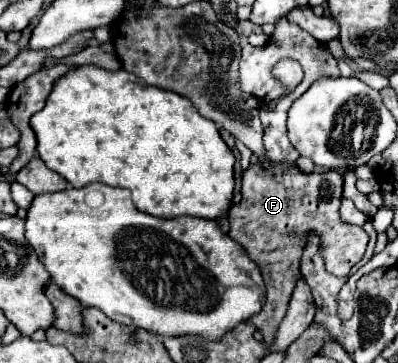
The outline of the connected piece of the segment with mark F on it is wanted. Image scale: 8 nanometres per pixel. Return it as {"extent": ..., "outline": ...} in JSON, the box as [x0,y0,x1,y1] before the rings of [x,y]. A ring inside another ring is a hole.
{"extent":[228,161,368,347],"outline":[[[270,161],[266,167],[262,163],[256,163],[244,171],[242,201],[230,209],[228,221],[230,221],[230,237],[246,249],[246,253],[250,255],[250,259],[254,259],[254,263],[258,263],[266,279],[266,303],[258,315],[248,319],[248,323],[254,323],[256,329],[262,331],[266,347],[270,347],[270,343],[274,341],[278,323],[286,315],[292,291],[300,279],[300,257],[302,249],[308,243],[308,233],[316,233],[320,237],[322,259],[326,263],[328,273],[334,273],[336,277],[346,277],[350,273],[350,267],[362,259],[368,245],[368,235],[364,229],[356,229],[340,221],[338,215],[340,199],[342,199],[342,175],[338,175],[336,171],[302,173],[296,163],[280,163],[280,161]]]}

